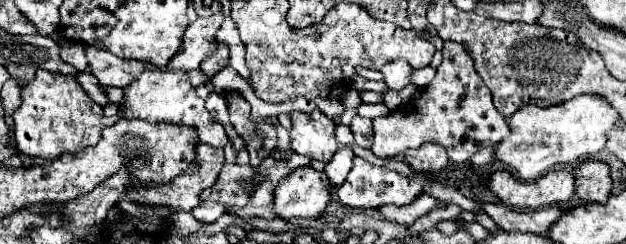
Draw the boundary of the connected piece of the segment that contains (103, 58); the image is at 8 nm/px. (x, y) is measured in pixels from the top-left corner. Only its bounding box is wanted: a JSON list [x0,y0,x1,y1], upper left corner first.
[83,44,155,88]

